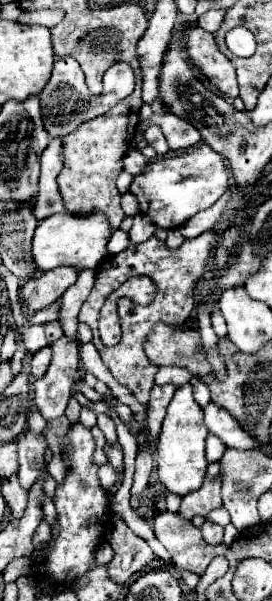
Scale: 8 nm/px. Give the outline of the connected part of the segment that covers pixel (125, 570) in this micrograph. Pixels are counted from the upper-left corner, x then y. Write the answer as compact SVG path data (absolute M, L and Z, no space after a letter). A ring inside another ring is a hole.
M122 519L112 521L108 541L114 547L114 557L106 565L106 571L116 583L126 583L132 573L140 571L156 557L150 545L138 535L134 535Z

